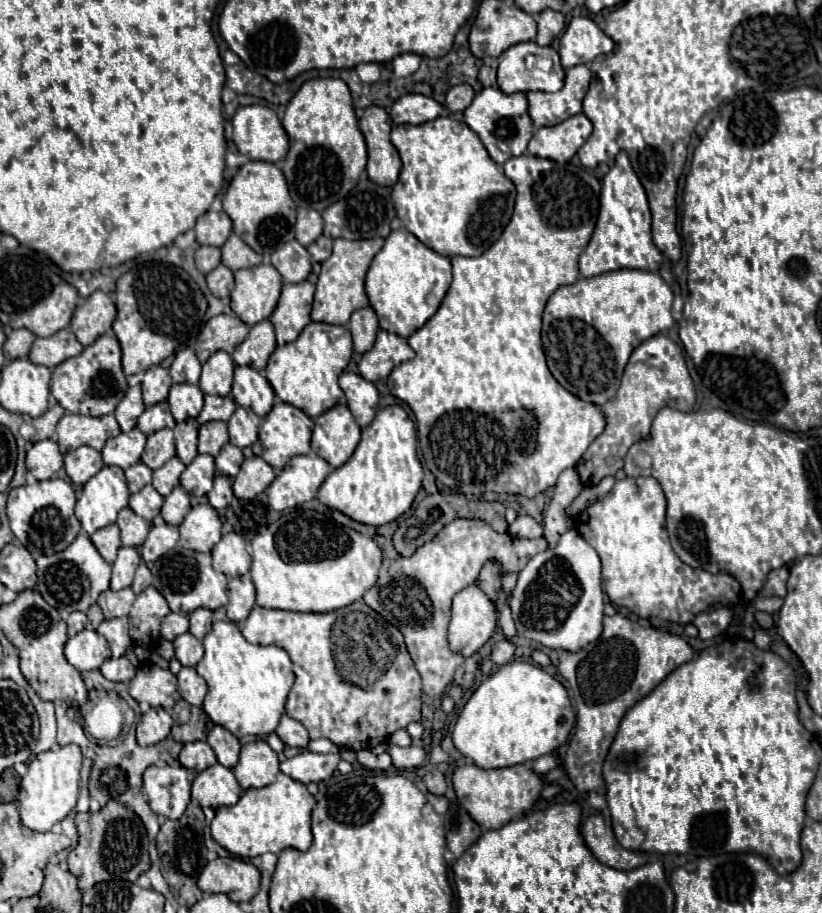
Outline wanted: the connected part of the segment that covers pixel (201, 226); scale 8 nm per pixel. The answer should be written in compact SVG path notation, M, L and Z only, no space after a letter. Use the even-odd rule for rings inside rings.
M208 211L196 221L196 241L200 245L222 247L232 233L232 221L224 211Z

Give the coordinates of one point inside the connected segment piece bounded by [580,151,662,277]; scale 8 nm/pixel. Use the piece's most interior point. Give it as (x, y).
(621, 240)

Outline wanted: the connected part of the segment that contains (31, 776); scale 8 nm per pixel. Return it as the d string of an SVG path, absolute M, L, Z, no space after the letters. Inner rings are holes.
M64 745L58 751L44 751L30 761L18 793L18 811L24 827L32 831L50 831L54 823L62 821L74 809L78 799L80 763L82 753L78 745Z

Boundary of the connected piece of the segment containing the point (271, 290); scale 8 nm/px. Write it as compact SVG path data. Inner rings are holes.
M256 265L250 269L238 269L234 279L236 287L230 295L232 311L250 327L268 319L282 289L282 277L278 271L272 265Z

